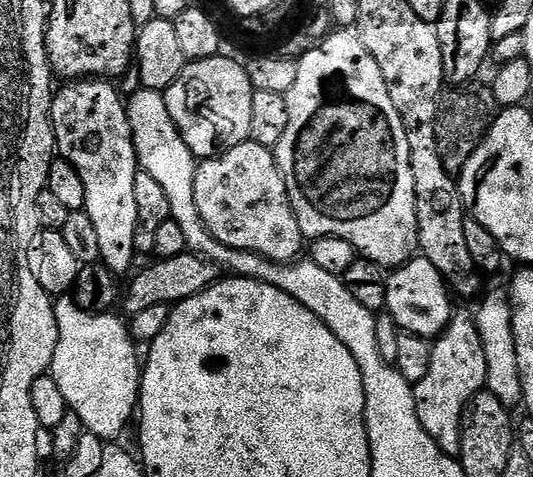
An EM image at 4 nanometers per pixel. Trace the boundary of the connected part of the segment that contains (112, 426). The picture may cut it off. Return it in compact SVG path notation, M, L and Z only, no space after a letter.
M60 296L54 304L56 323L59 327L59 342L50 365L50 376L53 376L69 405L70 412L79 415L82 428L96 437L109 443L124 431L132 415L136 414L141 391L143 363L137 353L137 343L131 336L128 324L113 313L95 314L83 311L72 296Z

